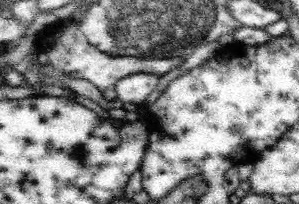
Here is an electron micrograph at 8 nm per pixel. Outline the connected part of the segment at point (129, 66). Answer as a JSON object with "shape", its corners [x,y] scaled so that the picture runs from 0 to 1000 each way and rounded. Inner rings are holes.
{"shape":[[[237,93],[204,98],[187,118],[177,113],[137,162],[117,172],[114,230],[130,255],[130,279],[161,294],[161,309],[177,328],[244,387],[298,397],[358,490],[388,475],[388,412],[411,392],[411,377],[452,368],[448,358],[518,358],[538,377],[582,319],[599,319],[619,294],[619,279],[505,294],[452,275],[368,275],[308,225],[291,176],[264,142],[264,123],[264,98],[247,108]]]}

